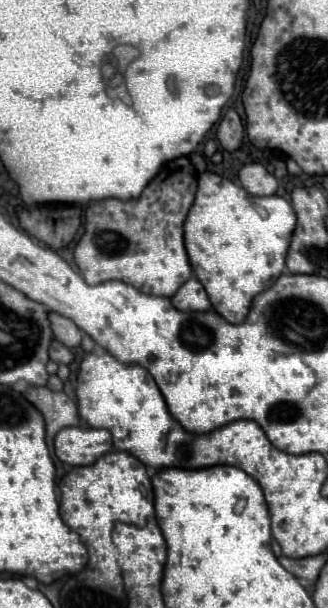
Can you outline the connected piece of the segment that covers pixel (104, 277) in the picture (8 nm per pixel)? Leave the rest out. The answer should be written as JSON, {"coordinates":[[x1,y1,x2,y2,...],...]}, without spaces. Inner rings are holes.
{"coordinates":[[177,157,169,161,157,177,143,189,141,197,131,201,105,199,87,205,85,209,85,231,75,247,73,259,81,269,85,281,89,285,97,285,103,281,123,281,131,283,135,289,147,295,163,295,173,297,173,293,193,275,189,267,189,259,183,245,183,221,187,217,189,207,193,205,197,189,197,171,187,157]]}

